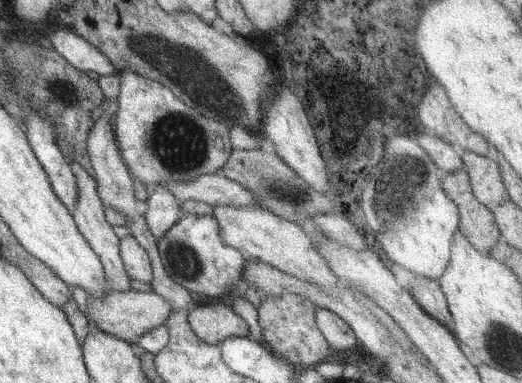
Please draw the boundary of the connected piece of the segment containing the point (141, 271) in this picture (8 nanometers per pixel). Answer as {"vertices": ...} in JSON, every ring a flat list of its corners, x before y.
{"vertices":[[131,236,120,240,120,255,132,280,151,284,153,268,147,251]]}

